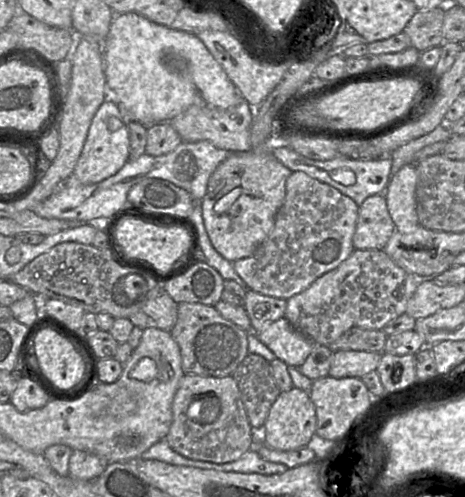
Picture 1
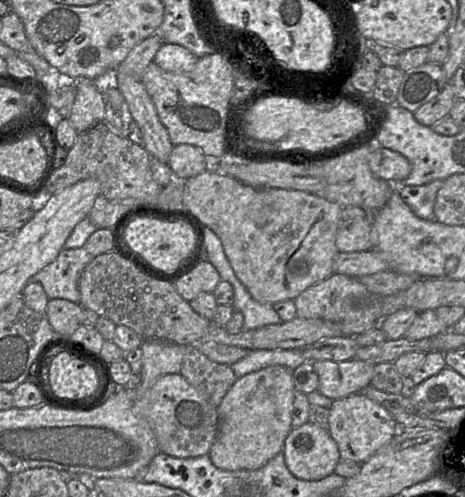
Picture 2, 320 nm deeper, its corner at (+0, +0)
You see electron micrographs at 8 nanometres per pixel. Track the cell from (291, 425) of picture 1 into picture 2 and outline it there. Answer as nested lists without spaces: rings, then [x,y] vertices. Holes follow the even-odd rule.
[[[311,422],[289,432],[282,452],[290,473],[305,481],[330,476],[341,459],[337,443],[328,430]]]

